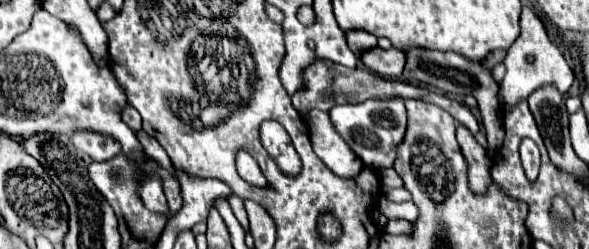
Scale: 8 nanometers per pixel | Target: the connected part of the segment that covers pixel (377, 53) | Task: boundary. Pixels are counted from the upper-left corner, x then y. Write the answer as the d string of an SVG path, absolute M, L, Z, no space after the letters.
M372 48L368 52L362 52L360 60L370 72L382 74L382 78L400 78L406 64L406 54L392 48L390 50Z

